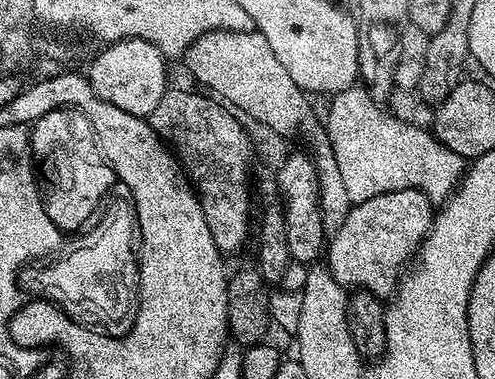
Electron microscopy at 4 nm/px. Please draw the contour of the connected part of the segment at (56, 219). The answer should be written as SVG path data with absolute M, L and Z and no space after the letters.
M60 107L33 120L29 128L30 149L40 180L42 205L48 213L45 221L60 229L64 237L79 232L94 215L106 194L116 183L114 168L106 160L84 113L73 107Z

